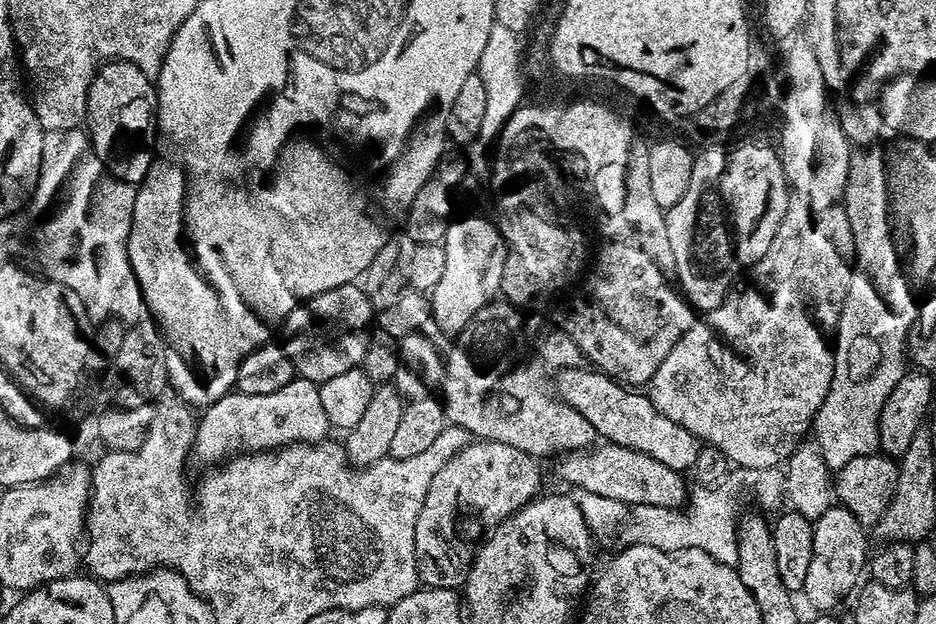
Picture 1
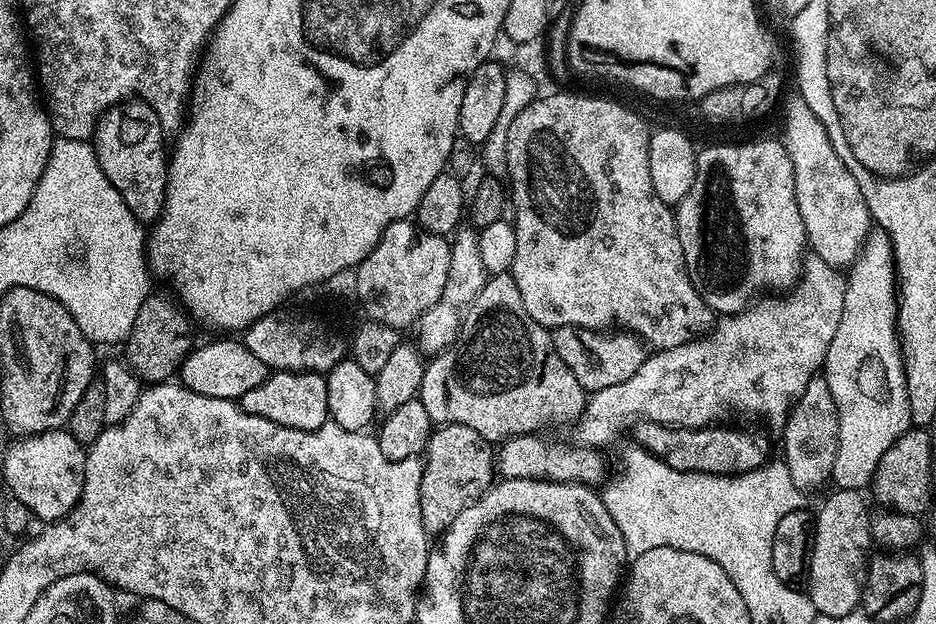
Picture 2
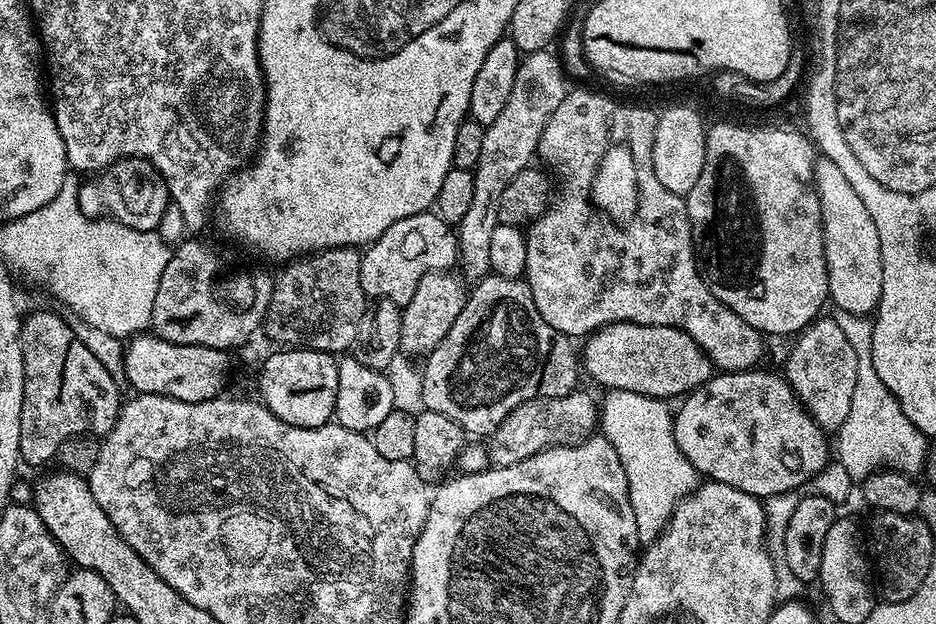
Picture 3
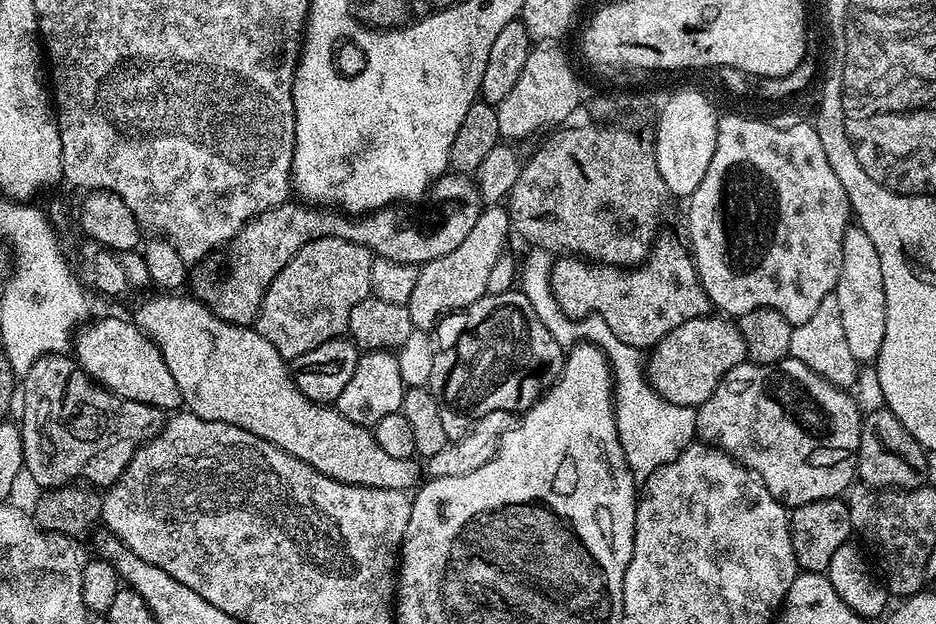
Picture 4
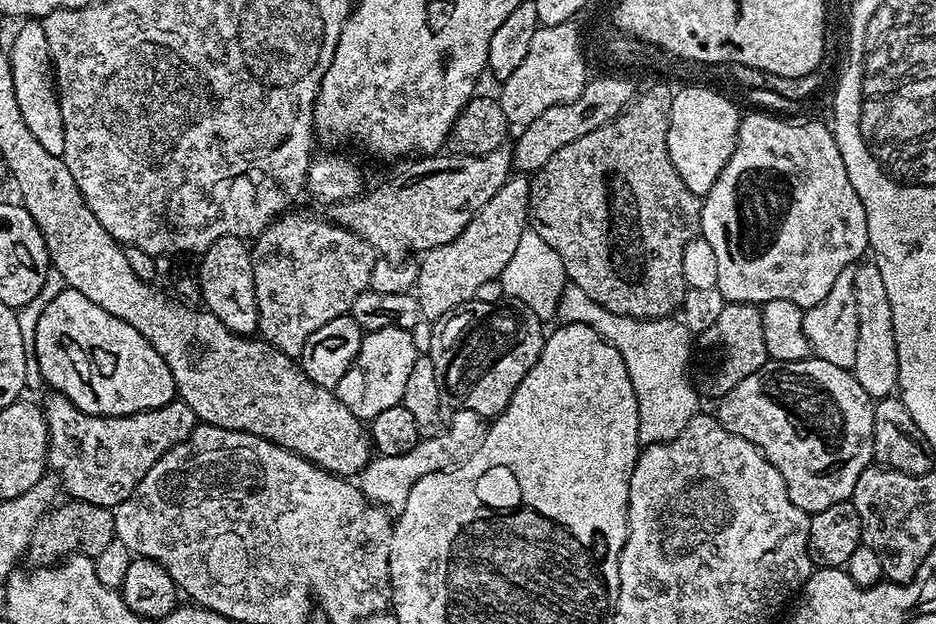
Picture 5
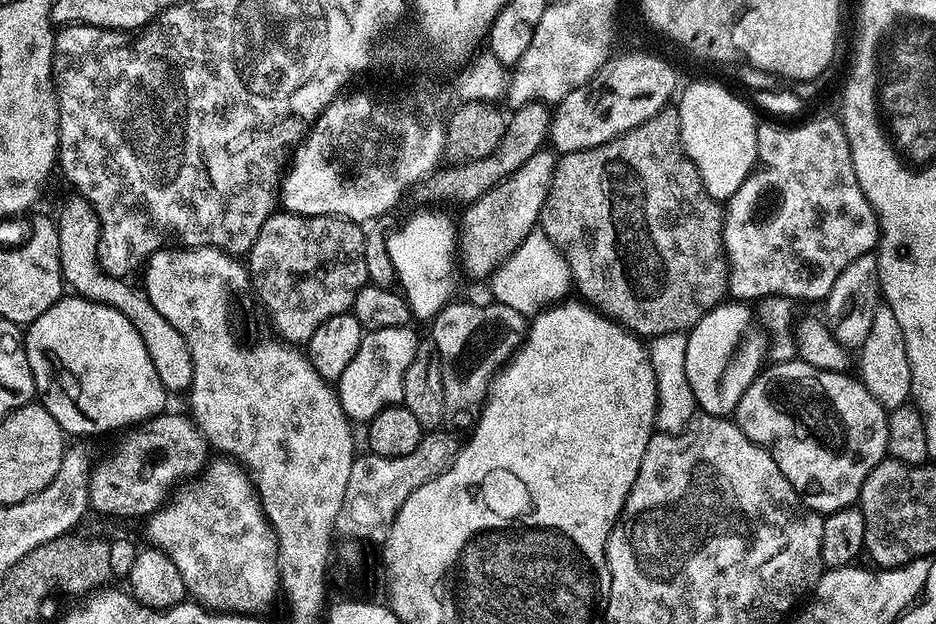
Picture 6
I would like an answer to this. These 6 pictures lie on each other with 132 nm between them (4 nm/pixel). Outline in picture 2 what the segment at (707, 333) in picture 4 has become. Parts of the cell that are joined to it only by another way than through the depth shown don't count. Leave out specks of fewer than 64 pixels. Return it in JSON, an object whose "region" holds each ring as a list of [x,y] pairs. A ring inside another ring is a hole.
{"region":[[[564,326],[553,329],[552,341],[562,362],[569,366],[574,378],[578,378],[578,382],[588,394],[606,390],[606,386],[614,386],[617,382],[626,382],[626,378],[637,373],[642,362],[650,355],[644,341],[627,330]]]}

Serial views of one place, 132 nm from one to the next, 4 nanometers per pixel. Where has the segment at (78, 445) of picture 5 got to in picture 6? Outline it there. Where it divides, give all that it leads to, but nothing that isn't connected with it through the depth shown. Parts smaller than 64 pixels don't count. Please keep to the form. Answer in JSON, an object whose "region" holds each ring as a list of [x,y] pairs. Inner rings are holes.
{"region":[[[168,410],[146,420],[136,431],[125,448],[108,464],[99,463],[95,467],[88,499],[95,511],[97,508],[110,516],[147,518],[169,503],[172,487],[179,480],[187,476],[199,477],[209,463],[210,445],[187,415],[175,416]]]}

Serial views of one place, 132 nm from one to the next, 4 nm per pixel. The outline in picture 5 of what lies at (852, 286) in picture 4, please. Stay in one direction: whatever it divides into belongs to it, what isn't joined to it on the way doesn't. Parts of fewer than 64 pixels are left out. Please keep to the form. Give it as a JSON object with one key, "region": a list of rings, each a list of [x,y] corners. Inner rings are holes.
{"region":[[[874,262],[855,265],[854,302],[858,302],[858,351],[850,371],[858,378],[858,386],[870,394],[873,401],[897,391],[898,350],[894,342],[894,314],[890,314],[890,297],[886,294],[886,282]]]}

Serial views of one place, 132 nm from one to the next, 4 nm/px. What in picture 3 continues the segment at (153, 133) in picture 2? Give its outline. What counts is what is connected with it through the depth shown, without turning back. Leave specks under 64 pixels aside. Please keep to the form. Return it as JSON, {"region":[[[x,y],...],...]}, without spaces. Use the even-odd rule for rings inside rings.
{"region":[[[128,156],[114,162],[95,177],[96,184],[80,184],[78,206],[82,214],[122,222],[134,230],[157,231],[163,211],[170,203],[166,182],[150,162]]]}

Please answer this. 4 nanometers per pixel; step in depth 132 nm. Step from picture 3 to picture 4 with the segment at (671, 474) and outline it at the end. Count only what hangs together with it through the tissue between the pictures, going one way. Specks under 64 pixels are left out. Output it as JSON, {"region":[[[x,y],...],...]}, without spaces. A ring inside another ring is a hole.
{"region":[[[531,245],[527,250],[518,272],[520,290],[530,299],[534,312],[538,314],[538,318],[541,318],[543,325],[561,348],[568,350],[583,342],[595,344],[597,348],[602,349],[612,370],[616,429],[624,457],[633,476],[646,478],[651,472],[658,470],[658,466],[666,466],[666,462],[676,458],[684,448],[693,443],[696,436],[696,409],[666,402],[666,398],[662,398],[653,390],[648,384],[646,364],[642,359],[641,349],[626,346],[622,338],[614,338],[614,330],[610,330],[604,318],[593,314],[580,320],[570,319],[553,296],[551,281],[553,253],[547,248],[536,245]]]}

